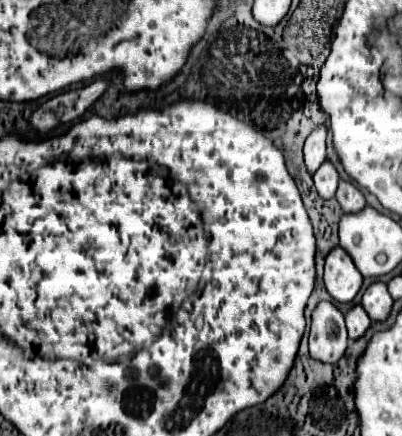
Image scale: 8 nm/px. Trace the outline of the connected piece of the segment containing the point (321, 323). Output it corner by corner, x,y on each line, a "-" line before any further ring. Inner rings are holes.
330,301
318,303
312,313
310,357
320,363
338,363
346,353
346,339
344,315

